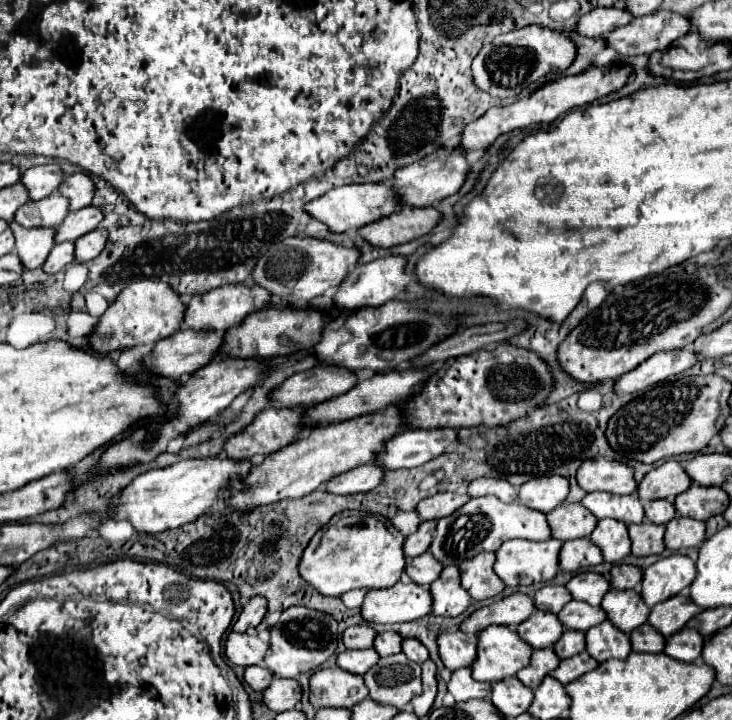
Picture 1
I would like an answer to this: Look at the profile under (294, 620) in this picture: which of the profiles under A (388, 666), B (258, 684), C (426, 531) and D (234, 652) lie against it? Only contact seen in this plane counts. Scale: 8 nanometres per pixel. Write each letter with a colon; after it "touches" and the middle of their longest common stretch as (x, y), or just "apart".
A: apart
B: touches (269, 669)
C: apart
D: touches (266, 653)

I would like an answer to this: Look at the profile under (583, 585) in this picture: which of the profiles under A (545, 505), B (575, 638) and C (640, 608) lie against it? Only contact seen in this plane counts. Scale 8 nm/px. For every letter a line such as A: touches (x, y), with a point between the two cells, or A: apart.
A: apart
B: apart
C: touches (604, 595)

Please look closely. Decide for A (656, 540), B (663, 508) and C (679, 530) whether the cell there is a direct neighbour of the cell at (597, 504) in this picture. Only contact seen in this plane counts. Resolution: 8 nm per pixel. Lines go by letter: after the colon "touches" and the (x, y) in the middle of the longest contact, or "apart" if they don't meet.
A: touches (637, 523)
B: touches (643, 509)
C: apart

